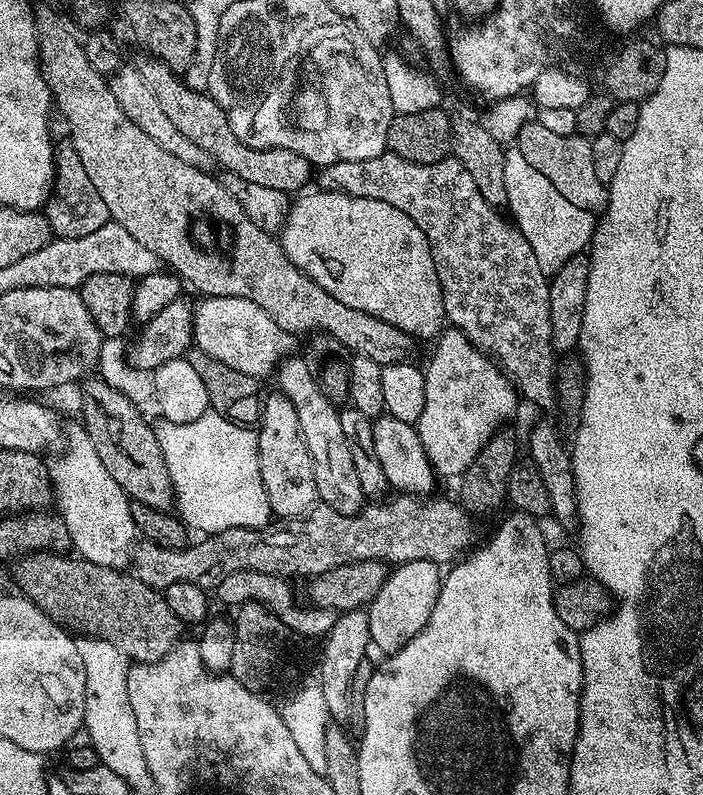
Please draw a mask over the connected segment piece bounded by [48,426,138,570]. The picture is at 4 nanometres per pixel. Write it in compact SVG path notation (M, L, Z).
M76 426L69 434L64 453L48 464L48 477L52 479L55 507L60 507L58 515L64 521L79 559L107 568L127 569L138 536L132 517L133 501L128 499L122 486L114 482L106 466L102 466L102 458L98 458L98 450L94 450L94 442L90 442L85 428Z

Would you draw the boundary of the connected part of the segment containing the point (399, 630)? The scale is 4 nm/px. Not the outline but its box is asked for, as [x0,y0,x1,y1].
[366,560,442,654]

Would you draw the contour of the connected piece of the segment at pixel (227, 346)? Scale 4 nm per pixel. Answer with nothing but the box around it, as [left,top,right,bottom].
[193,296,297,378]

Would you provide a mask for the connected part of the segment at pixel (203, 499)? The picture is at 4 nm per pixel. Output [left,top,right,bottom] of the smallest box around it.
[155,411,273,534]

